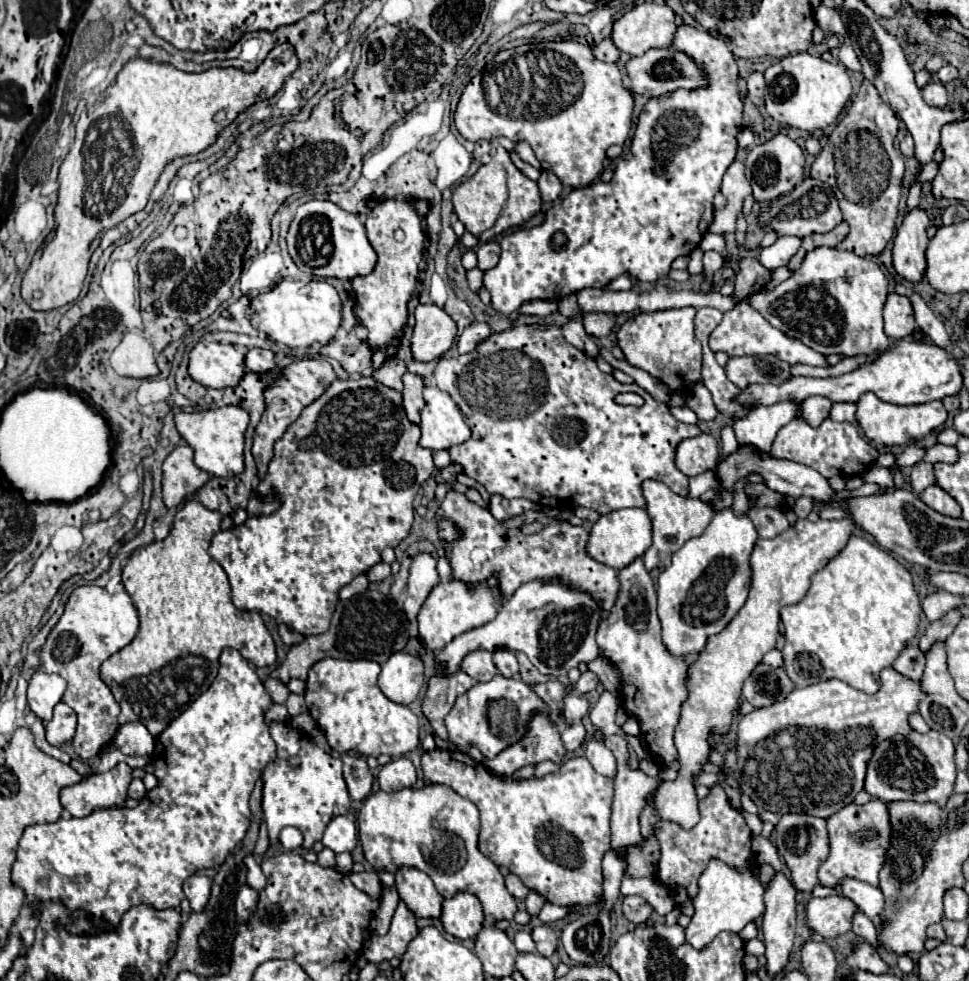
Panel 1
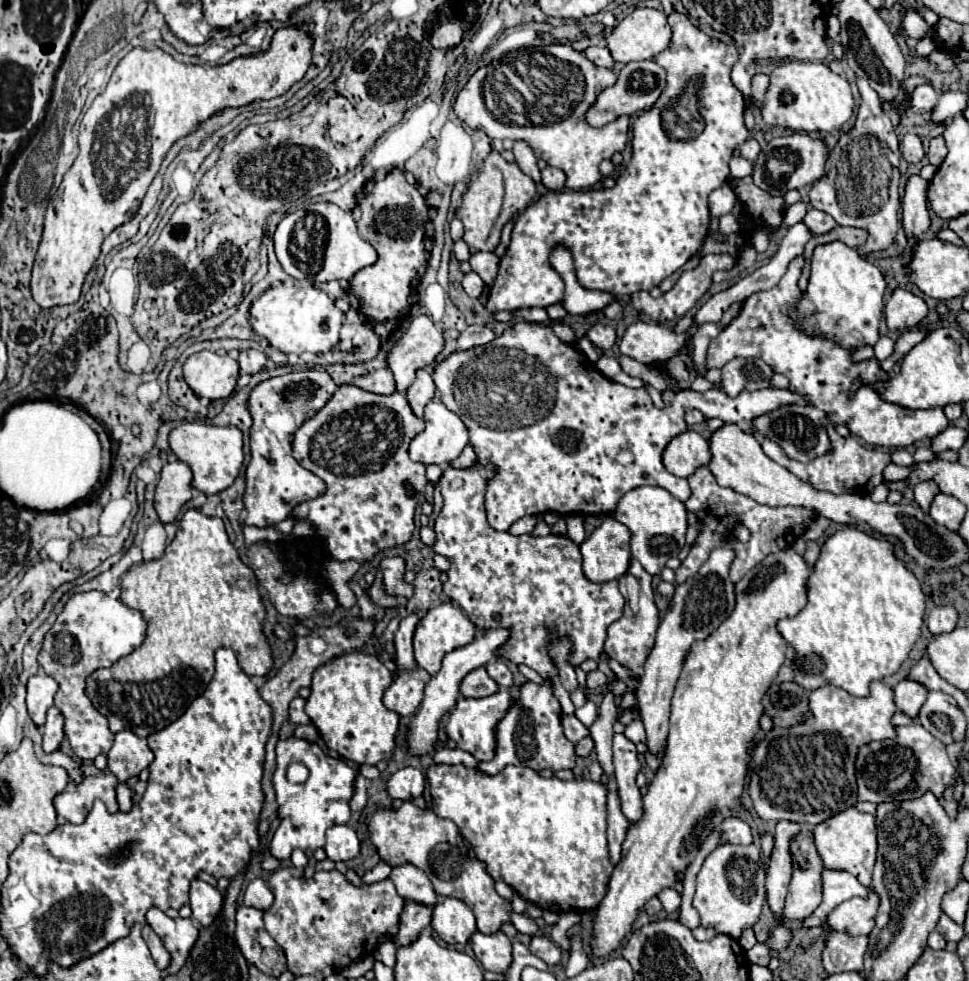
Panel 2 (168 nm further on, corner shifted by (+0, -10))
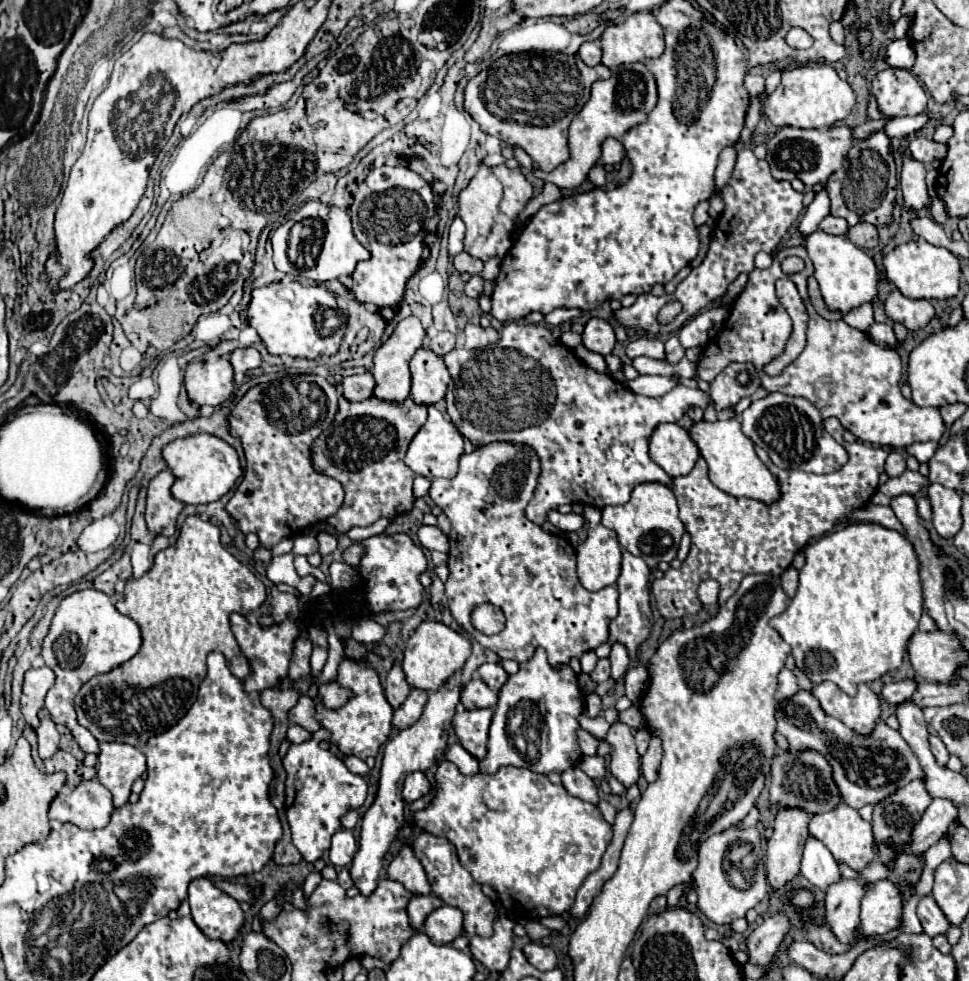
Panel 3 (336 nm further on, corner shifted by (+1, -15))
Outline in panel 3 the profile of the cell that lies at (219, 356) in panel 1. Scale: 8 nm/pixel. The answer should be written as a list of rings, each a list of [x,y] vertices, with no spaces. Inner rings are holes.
[[[199,360],[185,368],[185,388],[199,406],[221,406],[233,394],[233,366],[229,360]]]

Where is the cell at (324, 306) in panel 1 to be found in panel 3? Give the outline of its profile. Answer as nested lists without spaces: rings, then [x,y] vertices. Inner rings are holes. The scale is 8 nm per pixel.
[[[277,282],[265,288],[255,288],[249,302],[247,320],[257,330],[267,350],[275,356],[331,356],[339,350],[339,342],[343,338],[343,314],[337,306],[337,300],[317,284],[301,286],[299,282]]]

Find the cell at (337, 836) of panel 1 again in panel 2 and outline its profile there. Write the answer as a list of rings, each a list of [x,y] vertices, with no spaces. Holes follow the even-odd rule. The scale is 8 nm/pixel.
[[[334,825],[326,831],[326,855],[332,861],[348,861],[358,855],[360,841],[356,837],[356,831],[348,825]]]

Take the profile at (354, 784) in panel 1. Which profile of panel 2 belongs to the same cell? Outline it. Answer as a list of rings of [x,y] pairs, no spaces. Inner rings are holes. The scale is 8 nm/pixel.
[[[358,775],[356,793],[354,793],[352,801],[350,801],[350,809],[352,811],[360,811],[364,805],[366,805],[366,779],[362,775]]]

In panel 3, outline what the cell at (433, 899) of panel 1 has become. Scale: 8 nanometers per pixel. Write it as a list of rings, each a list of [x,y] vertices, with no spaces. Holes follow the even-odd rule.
[[[411,846],[401,848],[401,852],[389,864],[387,876],[389,880],[401,882],[411,894],[421,894],[421,896],[431,894],[431,884],[423,872],[423,866],[415,858]]]

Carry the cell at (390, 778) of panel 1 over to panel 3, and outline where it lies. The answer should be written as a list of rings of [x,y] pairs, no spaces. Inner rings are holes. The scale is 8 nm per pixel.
[[[413,772],[411,776],[405,778],[405,784],[403,784],[403,800],[409,804],[413,800],[419,800],[419,798],[427,796],[429,790],[431,790],[431,784],[425,778],[425,774],[423,772]]]

